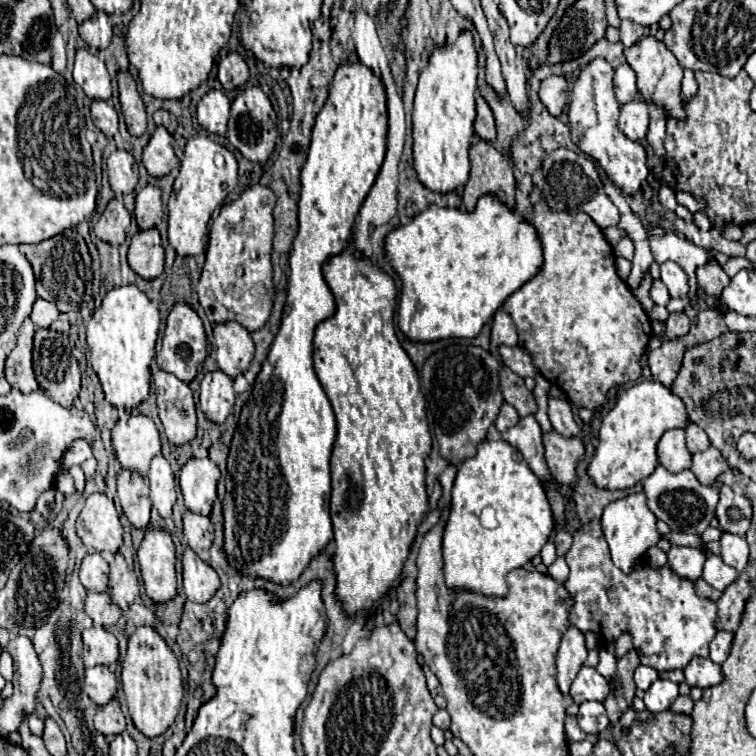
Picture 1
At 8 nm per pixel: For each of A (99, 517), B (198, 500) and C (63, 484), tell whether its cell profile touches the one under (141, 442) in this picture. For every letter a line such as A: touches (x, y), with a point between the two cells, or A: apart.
A: apart
B: apart
C: apart

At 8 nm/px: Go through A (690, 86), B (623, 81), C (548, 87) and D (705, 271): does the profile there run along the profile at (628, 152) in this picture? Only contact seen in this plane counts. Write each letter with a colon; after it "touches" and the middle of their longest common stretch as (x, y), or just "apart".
A: apart
B: touches (613, 87)
C: touches (568, 99)
D: apart

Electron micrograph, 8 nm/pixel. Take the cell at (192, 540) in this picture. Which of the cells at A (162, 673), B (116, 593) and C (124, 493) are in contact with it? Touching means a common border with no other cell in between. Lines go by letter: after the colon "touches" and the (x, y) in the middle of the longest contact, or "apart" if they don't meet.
A: apart
B: apart
C: apart

